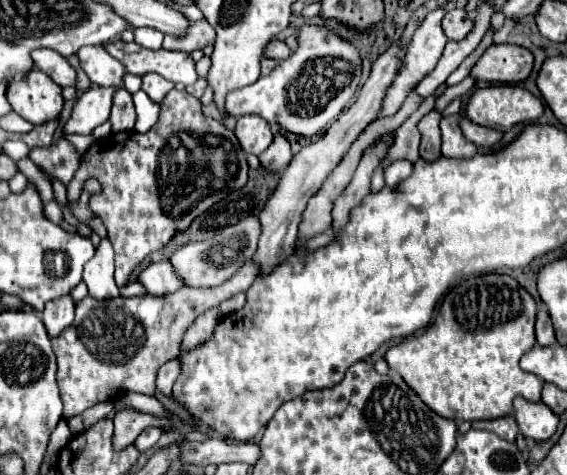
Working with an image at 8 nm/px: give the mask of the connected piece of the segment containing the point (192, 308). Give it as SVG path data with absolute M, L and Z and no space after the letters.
M246 261L230 281L214 289L190 289L180 287L166 297L112 297L96 301L86 295L76 305L74 323L58 337L52 337L52 349L58 361L58 387L64 403L64 417L70 419L92 405L108 399L116 399L122 393L136 391L154 395L154 377L170 359L180 353L180 343L186 329L206 309L218 307L224 299L246 291L260 275L260 267L254 261Z

